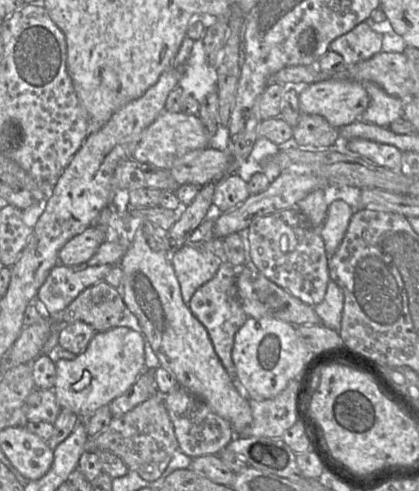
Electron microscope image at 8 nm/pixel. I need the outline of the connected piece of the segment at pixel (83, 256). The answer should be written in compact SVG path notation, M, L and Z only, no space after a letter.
M91 225L82 233L70 239L58 253L58 264L76 266L91 259L105 241L105 233L96 225Z

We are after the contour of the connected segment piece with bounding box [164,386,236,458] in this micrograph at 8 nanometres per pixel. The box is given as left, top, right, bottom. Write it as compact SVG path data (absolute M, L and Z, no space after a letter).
M178 386L164 396L179 449L191 458L217 455L236 437L229 421L214 413L202 400Z

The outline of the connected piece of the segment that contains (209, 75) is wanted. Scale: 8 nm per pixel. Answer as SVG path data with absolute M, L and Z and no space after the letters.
M202 40L195 41L182 69L178 86L185 93L191 94L200 104L209 93L217 91L217 83L216 65L208 62Z

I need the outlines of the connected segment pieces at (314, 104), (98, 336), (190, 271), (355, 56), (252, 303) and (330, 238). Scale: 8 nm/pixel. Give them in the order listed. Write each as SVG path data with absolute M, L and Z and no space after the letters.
M327 78L310 84L298 94L302 114L320 115L341 128L361 118L369 105L363 84L349 78Z
M117 326L104 332L95 333L88 348L74 360L56 359L56 380L52 389L61 409L69 409L80 419L89 418L100 407L109 405L115 398L125 393L146 369L144 335L127 326Z
M212 204L209 217L193 231L188 238L189 243L172 255L172 265L187 305L196 290L215 276L222 263L219 257L199 245L214 238L214 220L220 213Z
M361 22L346 34L333 40L329 50L341 55L349 67L381 52L382 38L382 34L373 31L367 23Z
M250 265L238 269L237 288L243 310L248 317L255 319L276 318L292 325L316 325L321 323L313 307L292 296Z
M338 198L330 199L327 216L319 228L328 262L341 244L353 212L345 201Z

